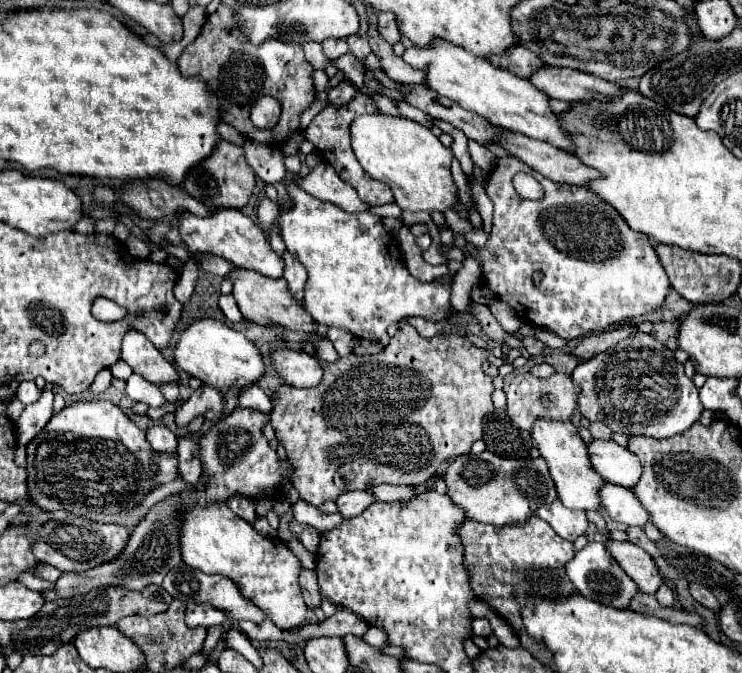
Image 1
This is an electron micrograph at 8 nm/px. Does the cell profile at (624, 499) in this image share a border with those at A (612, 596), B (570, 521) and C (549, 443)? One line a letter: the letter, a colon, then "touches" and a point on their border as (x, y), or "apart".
A: apart
B: apart
C: touches (598, 495)

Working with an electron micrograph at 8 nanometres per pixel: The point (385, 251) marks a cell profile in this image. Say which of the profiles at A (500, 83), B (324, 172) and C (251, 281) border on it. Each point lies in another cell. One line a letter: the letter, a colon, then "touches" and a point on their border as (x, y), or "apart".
A: apart
B: touches (327, 201)
C: touches (307, 313)

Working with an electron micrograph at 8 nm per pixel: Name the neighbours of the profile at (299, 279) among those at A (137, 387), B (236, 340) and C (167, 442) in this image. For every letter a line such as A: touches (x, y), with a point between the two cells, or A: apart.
A: apart
B: apart
C: apart

